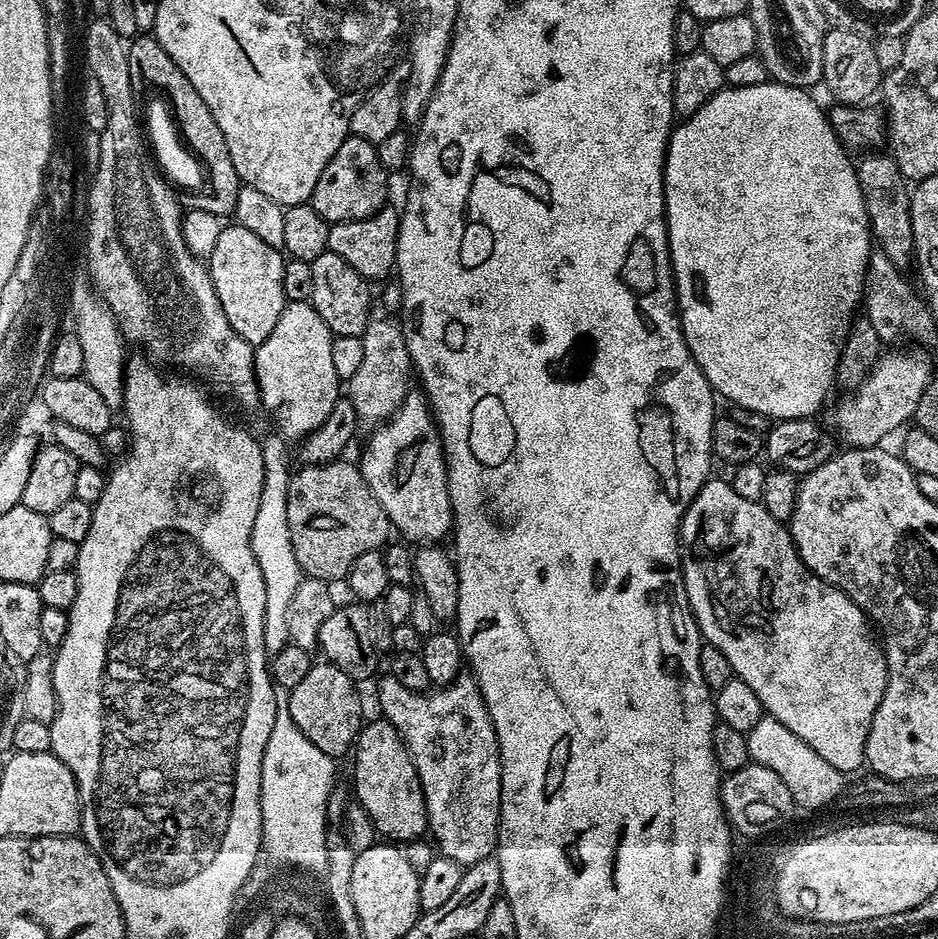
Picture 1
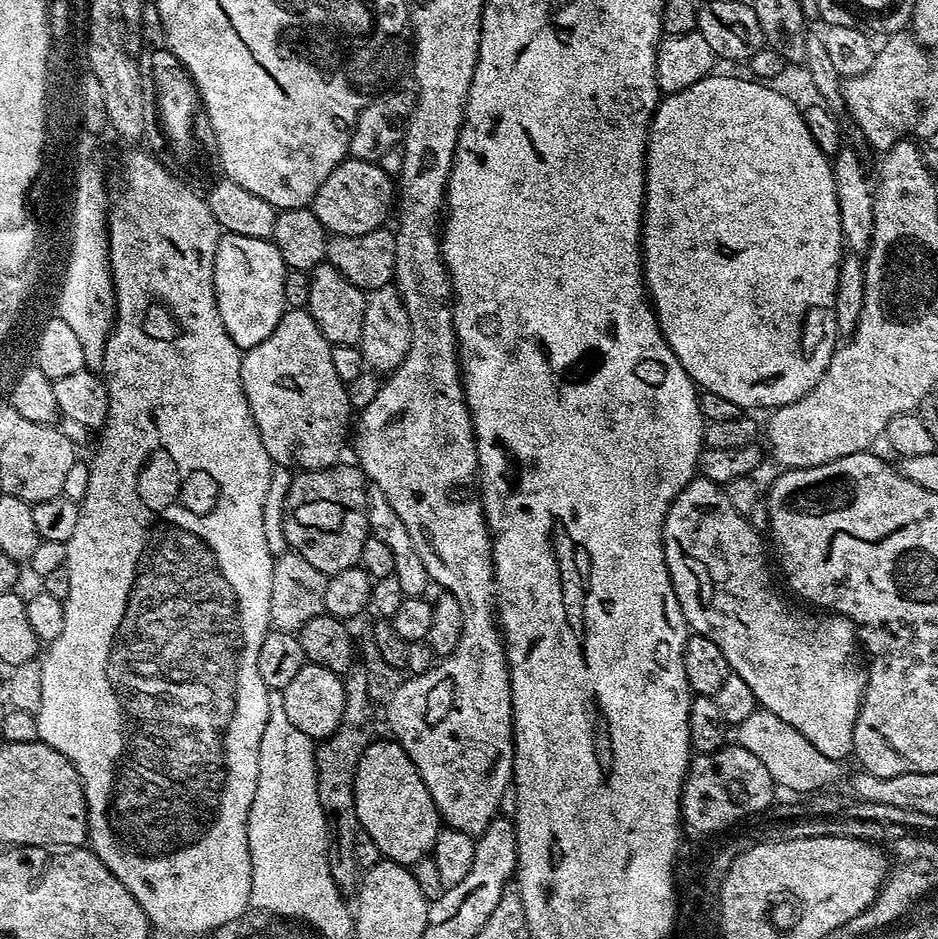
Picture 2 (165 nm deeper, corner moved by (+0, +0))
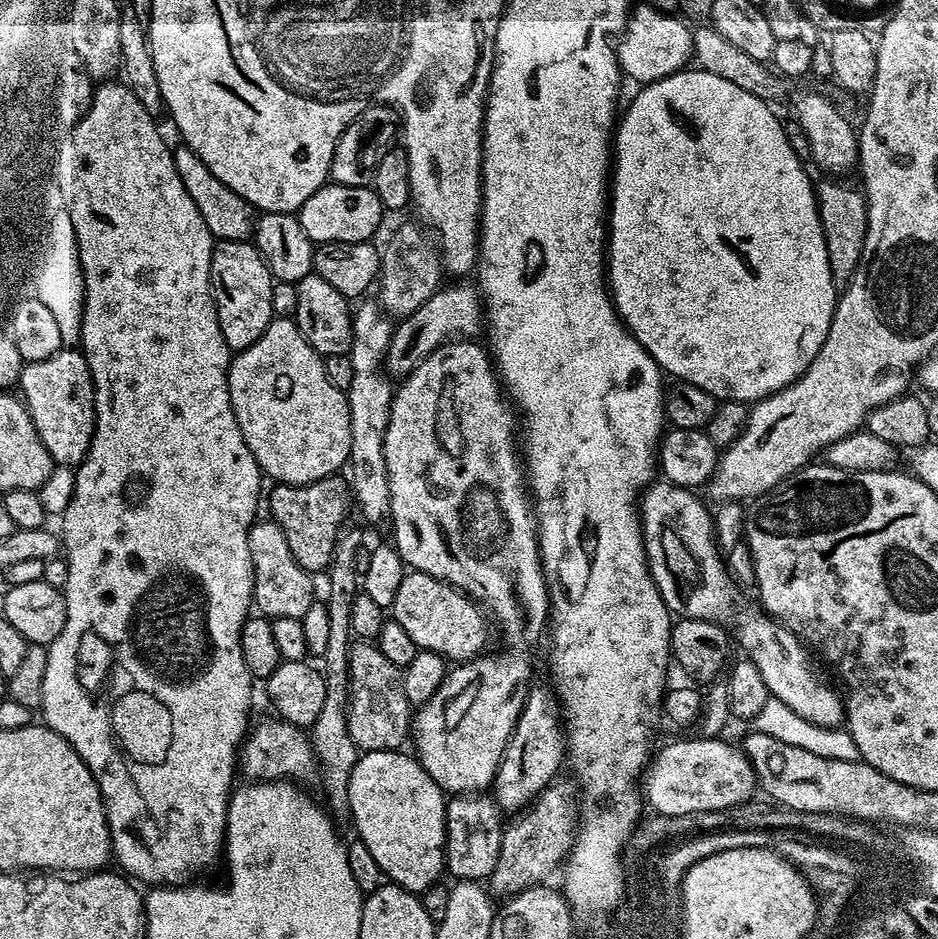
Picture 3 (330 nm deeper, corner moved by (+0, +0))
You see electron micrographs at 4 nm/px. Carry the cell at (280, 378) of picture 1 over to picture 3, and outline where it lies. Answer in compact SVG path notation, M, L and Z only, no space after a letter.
M273 319L272 323L268 325L268 329L262 334L262 338L258 338L258 342L254 342L248 348L239 349L233 355L232 362L228 366L228 389L230 390L230 402L234 406L234 418L242 430L242 438L246 438L246 446L250 446L250 454L254 454L260 471L265 477L273 476L273 481L282 484L297 486L313 484L327 476L337 475L347 465L350 454L350 406L348 405L348 397L345 393L339 392L328 381L324 369L324 360L312 349L310 342L306 342L306 338L298 330L295 319Z

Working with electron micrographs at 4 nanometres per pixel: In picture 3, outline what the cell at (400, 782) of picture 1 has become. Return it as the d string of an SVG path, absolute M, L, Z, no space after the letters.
M404 750L387 752L364 752L353 766L349 778L350 820L356 823L355 835L366 842L366 850L374 854L381 873L391 883L408 892L424 894L424 891L439 878L444 866L444 839L446 838L446 793L426 774L419 759Z

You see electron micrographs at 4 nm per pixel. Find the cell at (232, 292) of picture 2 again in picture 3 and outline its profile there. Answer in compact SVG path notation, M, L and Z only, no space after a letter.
M221 240L212 250L212 275L216 313L229 349L248 348L268 329L272 313L272 284L274 277L268 263L255 243L242 240Z

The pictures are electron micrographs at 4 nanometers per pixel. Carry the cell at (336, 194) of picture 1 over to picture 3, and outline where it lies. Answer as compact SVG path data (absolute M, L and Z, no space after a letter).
M331 182L310 194L310 198L306 198L306 202L298 210L302 230L306 230L316 246L371 241L372 235L380 228L383 216L386 216L386 209L374 187L342 186Z

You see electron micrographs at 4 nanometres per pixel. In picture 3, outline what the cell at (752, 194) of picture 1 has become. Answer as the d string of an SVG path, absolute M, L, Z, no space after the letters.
M685 70L676 72L673 76L662 78L653 84L643 85L639 89L640 93L632 100L632 105L628 109L623 109L618 123L614 128L614 167L610 172L610 211L606 217L606 283L610 289L613 304L616 305L616 312L623 318L624 325L628 331L641 341L644 348L656 359L665 373L668 372L677 381L685 384L693 384L702 390L706 390L710 395L716 397L717 401L738 400L741 402L759 402L768 396L781 392L796 381L814 362L818 350L822 350L822 342L826 342L826 334L830 330L832 316L838 307L838 285L832 280L832 271L828 261L828 251L826 250L826 238L822 230L820 221L820 209L816 207L816 193L814 191L814 180L808 177L808 172L804 169L805 161L798 155L788 142L784 133L784 124L774 113L771 112L769 101L760 100L754 94L746 94L742 86L734 86L734 82L724 82L718 78L718 74L701 72L699 70Z

